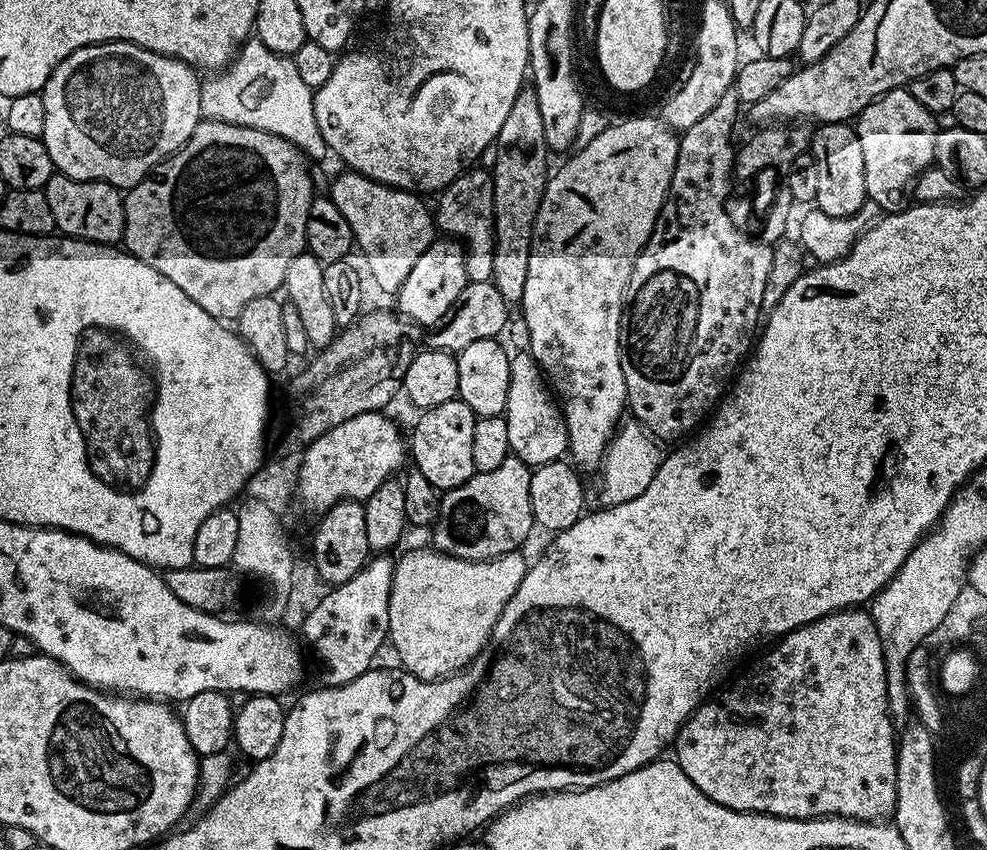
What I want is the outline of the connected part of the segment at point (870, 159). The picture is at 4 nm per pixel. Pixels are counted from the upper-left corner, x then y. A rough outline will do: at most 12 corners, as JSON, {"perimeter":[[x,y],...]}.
{"perimeter":[[907,87],[864,107],[866,194],[885,213],[933,167],[937,117]]}

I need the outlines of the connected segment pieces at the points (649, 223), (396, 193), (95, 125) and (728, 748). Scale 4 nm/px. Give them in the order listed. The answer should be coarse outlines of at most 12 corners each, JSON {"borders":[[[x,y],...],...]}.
{"borders":[[[609,123],[548,177],[527,347],[595,469],[622,423],[624,291],[679,149]],[[351,170],[330,199],[395,294],[437,239],[415,192]],[[125,40],[44,83],[61,176],[133,188],[200,125],[197,69]],[[853,606],[680,728],[735,812],[880,822],[898,728]]]}

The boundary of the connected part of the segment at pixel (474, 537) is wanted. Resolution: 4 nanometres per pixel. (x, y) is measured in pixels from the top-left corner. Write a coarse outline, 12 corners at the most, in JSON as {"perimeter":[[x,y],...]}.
{"perimeter":[[510,454],[440,498],[431,547],[497,560],[534,532]]}

